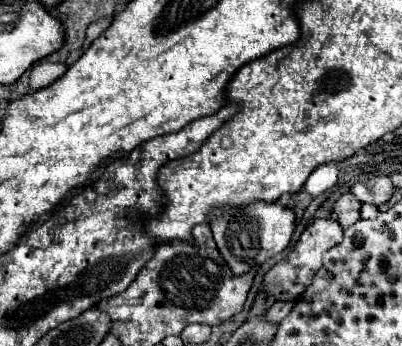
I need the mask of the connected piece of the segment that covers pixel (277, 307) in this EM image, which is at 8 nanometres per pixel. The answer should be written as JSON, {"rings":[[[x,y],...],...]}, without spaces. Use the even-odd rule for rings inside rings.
{"rings":[[[275,302],[275,304],[267,310],[265,320],[271,322],[271,324],[279,324],[279,322],[291,312],[291,308],[293,308],[293,302],[291,302],[291,304],[287,304],[287,302]]]}

